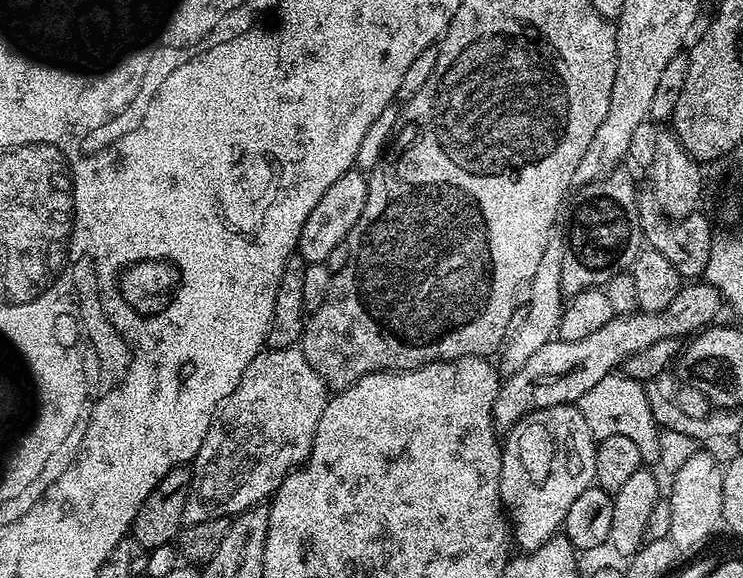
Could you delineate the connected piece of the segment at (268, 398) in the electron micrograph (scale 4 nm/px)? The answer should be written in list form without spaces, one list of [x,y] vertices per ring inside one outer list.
[[[299,346],[261,350],[246,366],[242,382],[220,405],[195,460],[191,461],[191,480],[186,498],[183,523],[206,522],[212,516],[233,517],[256,504],[264,504],[280,488],[281,482],[308,459],[318,418],[326,410],[330,389],[323,378],[306,362]]]

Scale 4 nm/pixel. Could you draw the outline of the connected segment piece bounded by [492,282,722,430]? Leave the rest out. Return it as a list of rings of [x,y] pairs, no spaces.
[[[688,282],[680,287],[674,302],[666,306],[666,310],[661,312],[632,312],[628,315],[613,315],[606,326],[601,326],[594,334],[589,334],[587,338],[581,338],[578,342],[566,342],[559,338],[554,338],[542,346],[532,357],[522,370],[518,370],[512,376],[507,377],[501,383],[498,390],[498,398],[494,404],[494,414],[492,422],[500,430],[511,430],[524,416],[529,416],[532,412],[537,412],[543,408],[553,408],[559,404],[575,405],[578,400],[591,387],[597,386],[608,375],[615,373],[623,365],[629,356],[646,350],[646,346],[654,346],[654,342],[663,340],[680,340],[681,338],[691,338],[704,331],[713,323],[716,311],[722,308],[722,297],[715,286],[705,282]]]

